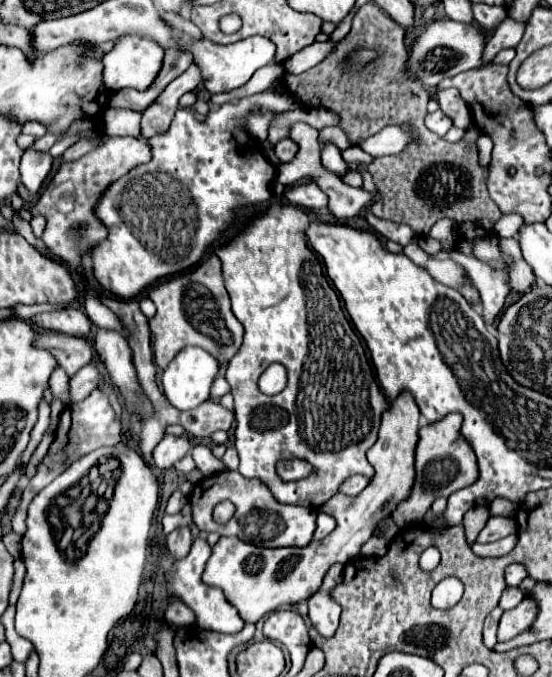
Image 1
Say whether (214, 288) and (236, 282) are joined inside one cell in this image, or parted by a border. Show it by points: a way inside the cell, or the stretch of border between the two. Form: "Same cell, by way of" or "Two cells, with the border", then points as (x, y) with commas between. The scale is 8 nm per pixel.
Two cells, with the border (213, 252), (222, 262), (224, 283), (230, 296), (233, 314), (244, 326), (243, 343), (226, 367)

